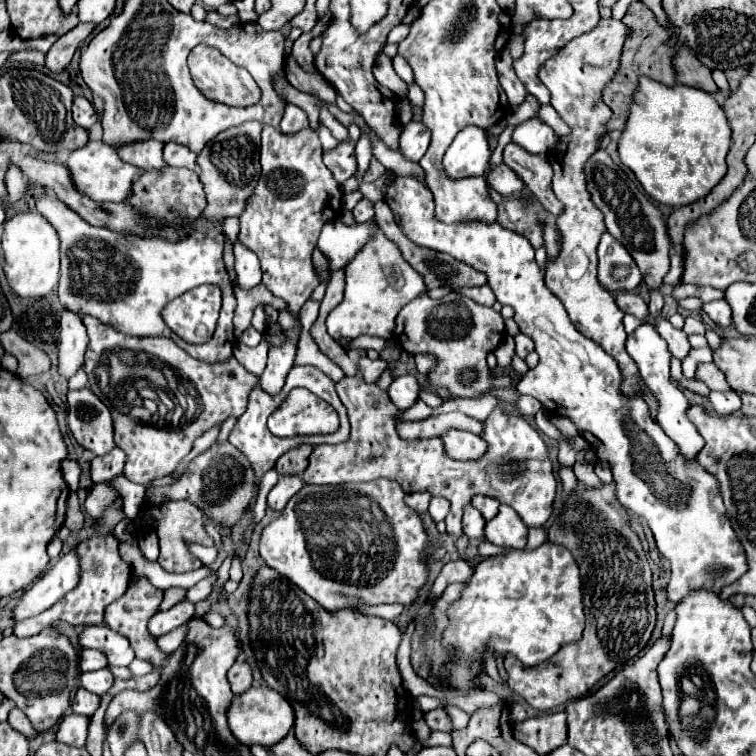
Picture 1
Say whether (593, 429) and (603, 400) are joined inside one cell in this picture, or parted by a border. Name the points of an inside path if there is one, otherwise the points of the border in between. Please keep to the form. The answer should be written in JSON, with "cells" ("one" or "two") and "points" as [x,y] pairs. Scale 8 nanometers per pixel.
{"cells":"one","points":[[602,415]]}

